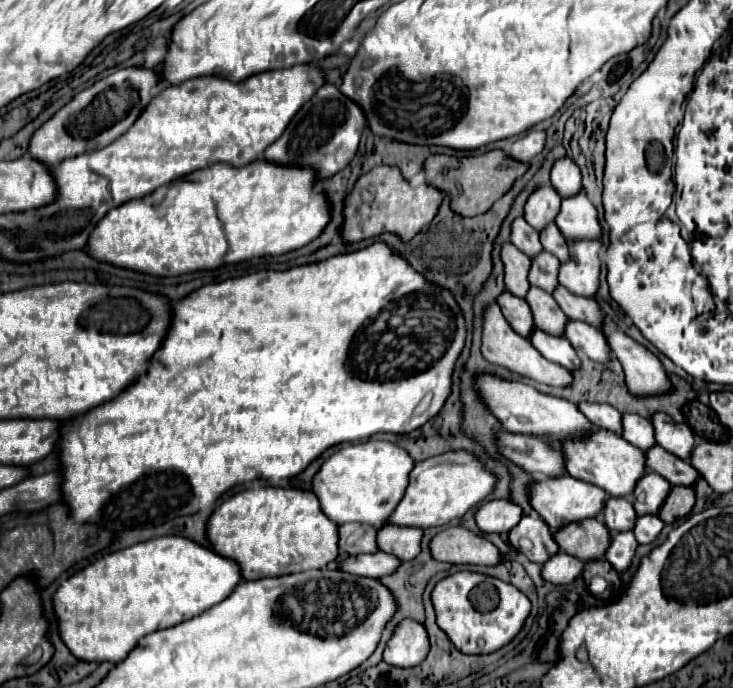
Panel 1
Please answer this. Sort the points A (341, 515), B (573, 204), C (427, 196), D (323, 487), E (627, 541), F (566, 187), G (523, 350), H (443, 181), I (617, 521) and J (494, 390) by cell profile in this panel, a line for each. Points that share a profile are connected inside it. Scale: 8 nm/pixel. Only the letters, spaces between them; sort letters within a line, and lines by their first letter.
A D
B
C
E
F
G
H
I
J

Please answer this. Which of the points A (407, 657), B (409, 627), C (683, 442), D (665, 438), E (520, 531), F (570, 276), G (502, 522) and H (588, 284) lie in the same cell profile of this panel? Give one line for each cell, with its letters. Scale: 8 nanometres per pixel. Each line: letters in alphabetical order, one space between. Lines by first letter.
A B
C D
E
F H
G

